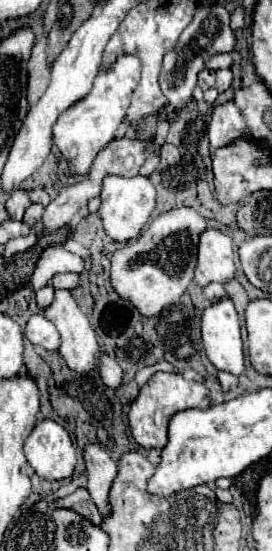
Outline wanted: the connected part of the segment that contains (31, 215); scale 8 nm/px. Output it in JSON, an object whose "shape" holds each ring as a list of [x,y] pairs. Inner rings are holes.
{"shape":[[[33,203],[27,211],[25,211],[25,217],[23,217],[23,221],[27,223],[27,225],[35,225],[39,219],[41,219],[41,215],[43,215],[43,205],[39,205],[39,203]]]}

